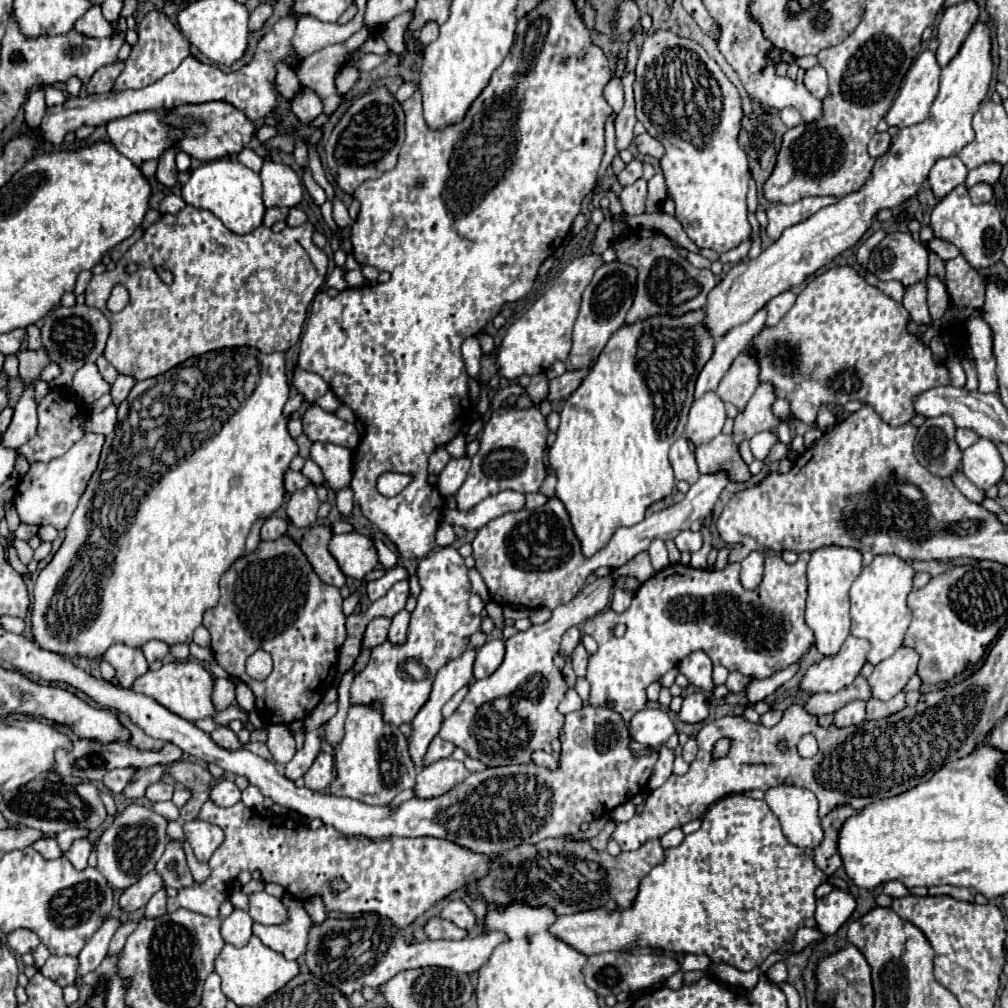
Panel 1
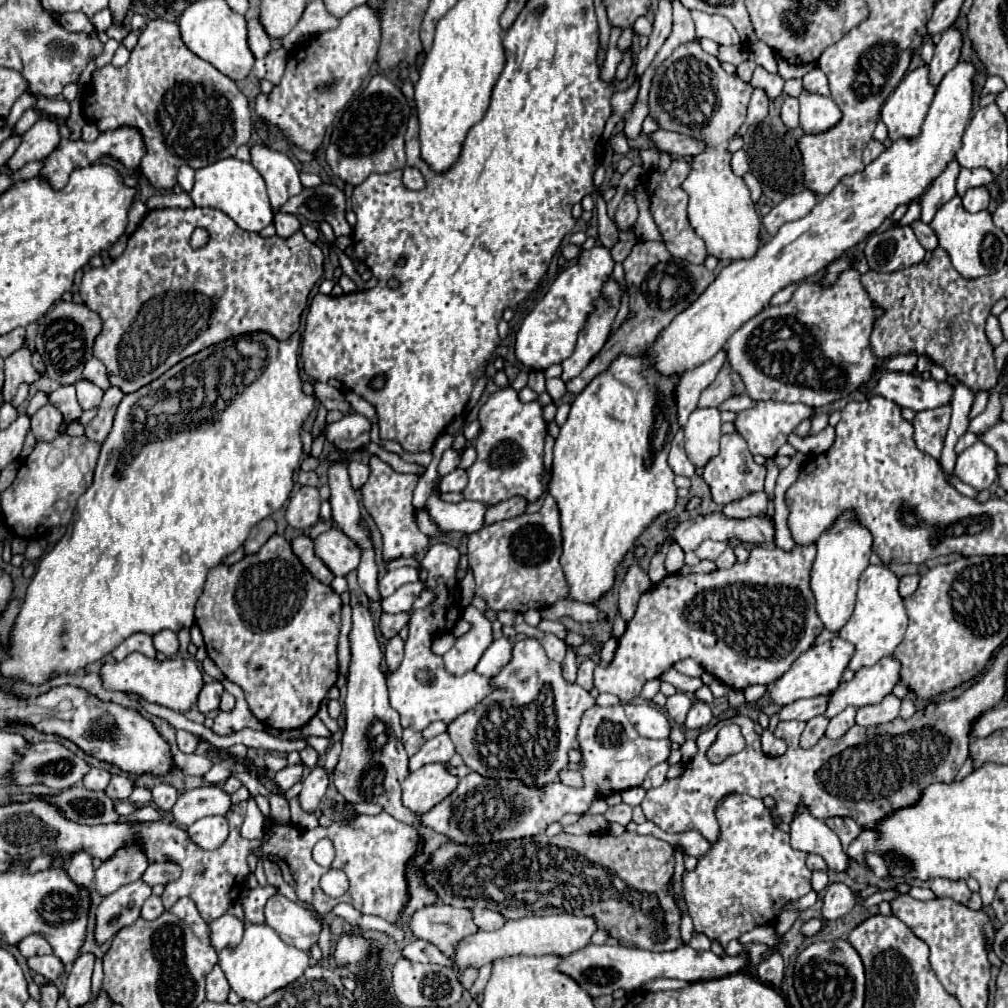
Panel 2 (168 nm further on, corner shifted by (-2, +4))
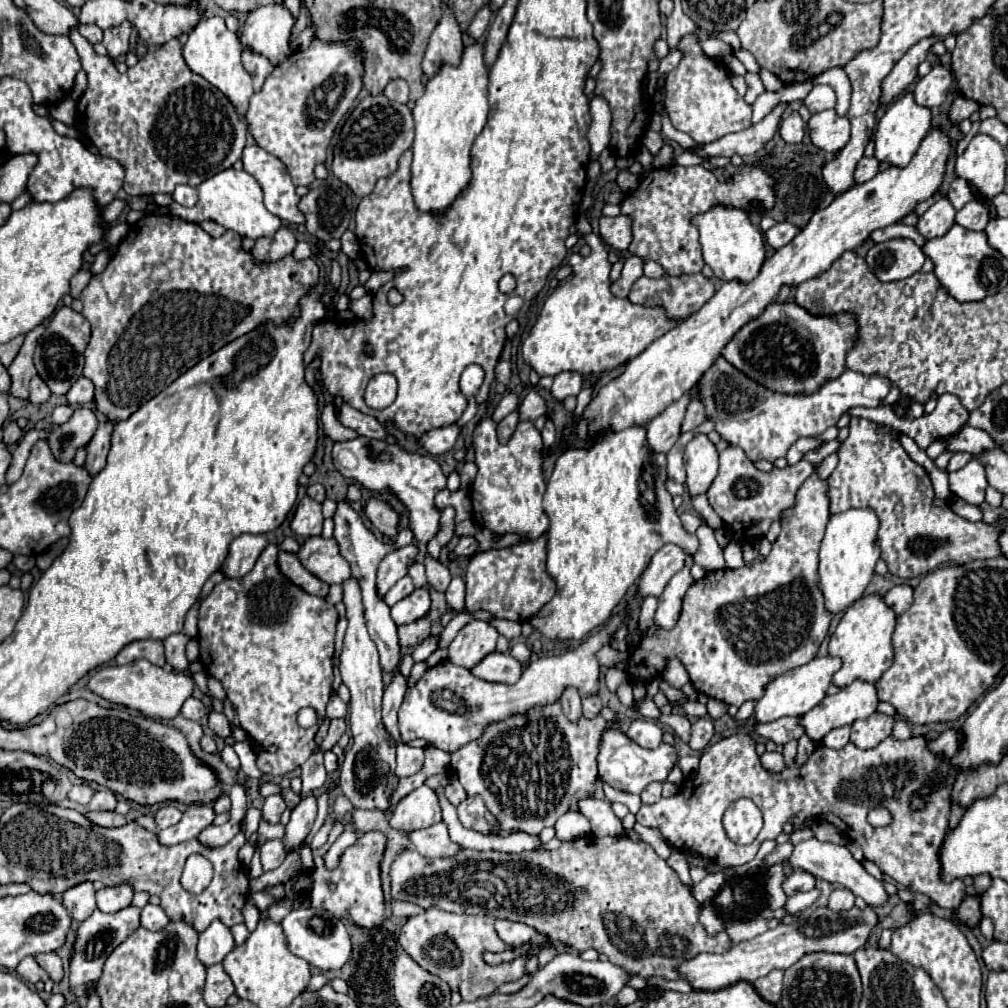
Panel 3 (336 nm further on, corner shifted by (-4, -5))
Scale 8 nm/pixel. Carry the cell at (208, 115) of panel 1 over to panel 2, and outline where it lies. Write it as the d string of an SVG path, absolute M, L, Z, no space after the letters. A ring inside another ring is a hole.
M155 19L155 21L151 21L151 23L141 31L139 41L137 41L135 49L131 51L129 61L127 61L123 67L105 65L105 67L93 71L91 81L89 81L89 83L85 85L85 89L83 89L83 103L81 103L81 107L83 107L85 119L87 119L89 123L97 125L97 129L99 129L101 133L113 131L113 129L119 129L119 127L135 127L135 129L139 129L139 133L141 133L141 137L143 137L143 145L145 145L145 155L143 155L141 163L139 163L139 173L141 173L143 177L147 177L147 181L149 181L155 189L173 189L175 183L177 183L177 169L179 169L181 165L187 165L187 163L195 163L195 161L197 161L197 155L199 155L199 153L197 153L197 147L193 145L193 137L207 137L207 165L211 165L211 163L215 163L215 161L219 161L219 159L233 157L235 151L237 151L241 145L249 143L249 137L251 137L251 109L249 109L247 97L237 89L235 81L231 81L229 77L225 77L223 73L219 73L215 67L211 67L207 61L203 61L203 59L199 59L195 53L191 53L191 51L185 47L185 43L181 41L179 25L173 23L173 21L165 21L165 19Z

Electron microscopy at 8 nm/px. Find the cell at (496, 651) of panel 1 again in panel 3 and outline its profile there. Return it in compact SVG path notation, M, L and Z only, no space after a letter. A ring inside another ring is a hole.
M491 652L471 672L487 682L515 684L521 678L521 670L523 666L509 652Z

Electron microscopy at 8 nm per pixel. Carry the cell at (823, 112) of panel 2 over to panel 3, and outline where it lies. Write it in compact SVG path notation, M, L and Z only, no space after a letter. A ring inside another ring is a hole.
M835 110L811 114L809 122L811 142L825 152L839 152L849 140L849 120L839 116Z

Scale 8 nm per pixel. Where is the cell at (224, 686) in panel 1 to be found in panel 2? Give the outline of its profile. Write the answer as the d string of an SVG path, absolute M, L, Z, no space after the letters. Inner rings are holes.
M213 681L209 685L203 685L199 697L197 697L197 709L201 713L215 711L219 707L219 697L223 693L223 685L219 681Z

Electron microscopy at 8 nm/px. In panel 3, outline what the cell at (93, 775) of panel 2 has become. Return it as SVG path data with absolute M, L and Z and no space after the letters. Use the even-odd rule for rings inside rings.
M81 782L81 784L77 784L77 786L73 786L71 788L71 792L69 792L69 798L71 800L75 800L75 802L79 802L79 804L89 804L89 800L93 798L93 788L87 784L87 782Z

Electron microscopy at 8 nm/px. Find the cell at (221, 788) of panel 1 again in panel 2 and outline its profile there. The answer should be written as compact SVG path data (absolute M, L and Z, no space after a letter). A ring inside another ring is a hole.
M207 785L179 795L171 813L177 825L189 827L201 817L225 815L229 807L231 807L231 797L221 789L221 785Z

